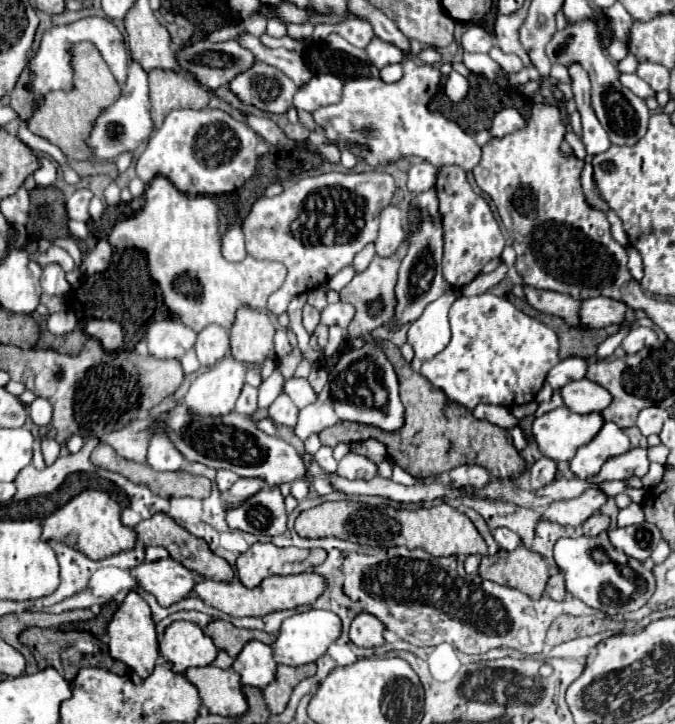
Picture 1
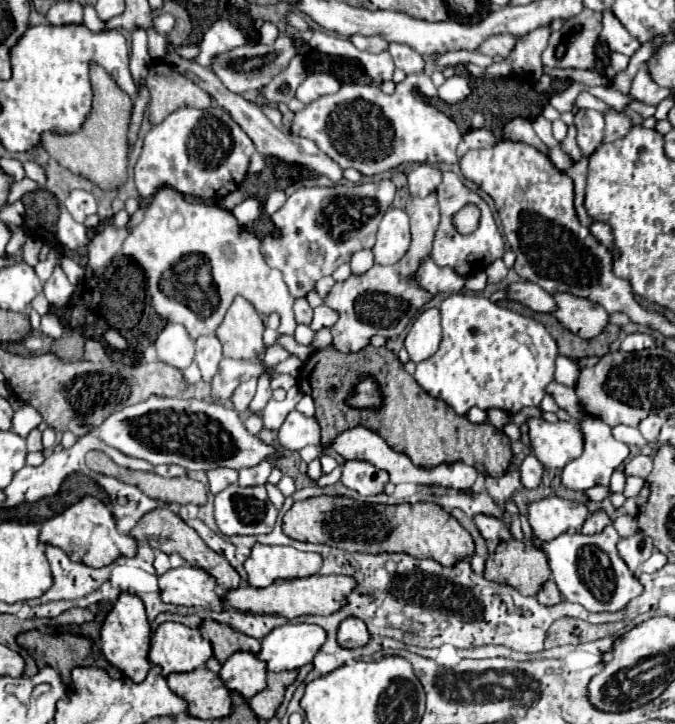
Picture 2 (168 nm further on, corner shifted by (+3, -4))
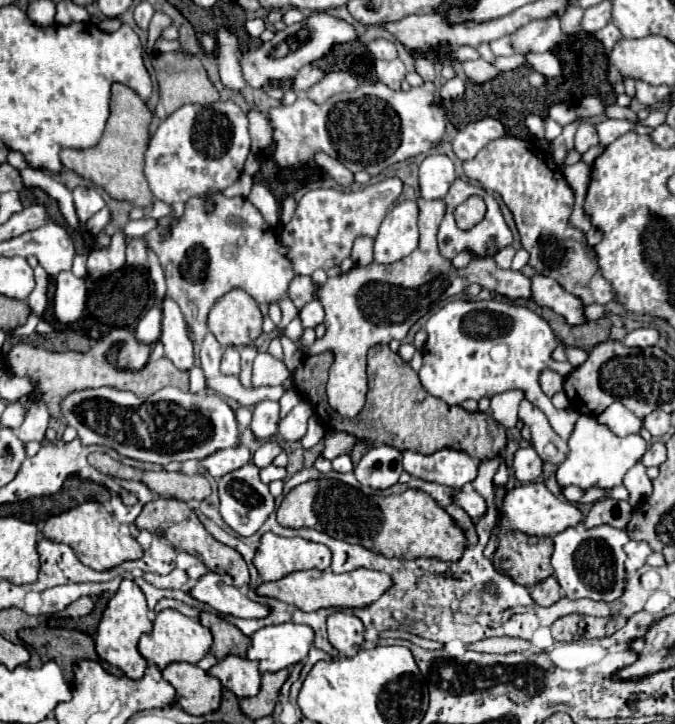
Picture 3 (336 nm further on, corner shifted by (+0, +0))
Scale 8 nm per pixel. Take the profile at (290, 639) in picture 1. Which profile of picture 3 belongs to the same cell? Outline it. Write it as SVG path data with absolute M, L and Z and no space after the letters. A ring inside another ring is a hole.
M281 623L263 627L251 635L249 659L259 661L259 671L273 673L303 661L313 647L313 629L309 625Z

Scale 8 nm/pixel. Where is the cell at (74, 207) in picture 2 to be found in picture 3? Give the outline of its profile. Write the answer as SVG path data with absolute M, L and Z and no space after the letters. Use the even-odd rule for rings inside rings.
M77 187L77 189L73 189L73 199L75 199L75 209L77 209L81 223L85 223L93 213L97 213L105 207L105 201L103 201L99 189Z

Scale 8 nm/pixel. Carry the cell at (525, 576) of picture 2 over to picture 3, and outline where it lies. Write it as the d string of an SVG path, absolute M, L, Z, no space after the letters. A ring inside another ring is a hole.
M521 531L499 535L499 545L493 555L497 573L511 577L515 583L533 587L553 573L549 563L553 541L549 537L529 537Z

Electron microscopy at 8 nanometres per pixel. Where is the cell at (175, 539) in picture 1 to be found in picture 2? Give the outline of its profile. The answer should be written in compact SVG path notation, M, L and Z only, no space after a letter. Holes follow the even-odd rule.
M158 507L158 509L146 513L146 515L138 521L138 525L132 529L130 535L132 535L136 541L144 541L144 539L146 539L146 541L150 543L150 547L160 549L160 551L164 551L164 553L178 553L182 559L186 559L188 565L200 567L200 569L208 571L212 577L216 577L218 585L220 585L222 589L226 589L226 591L236 589L236 587L240 585L240 575L238 575L236 569L228 563L228 559L226 559L224 555L218 555L216 551L212 551L212 549L200 539L200 535L198 535L190 525L186 525L186 523L182 521L180 515L172 513L172 511L166 509L166 507Z

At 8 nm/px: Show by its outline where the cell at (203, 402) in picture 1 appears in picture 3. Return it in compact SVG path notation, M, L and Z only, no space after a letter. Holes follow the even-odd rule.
M227 347L221 361L223 375L239 375L239 351L235 347Z

